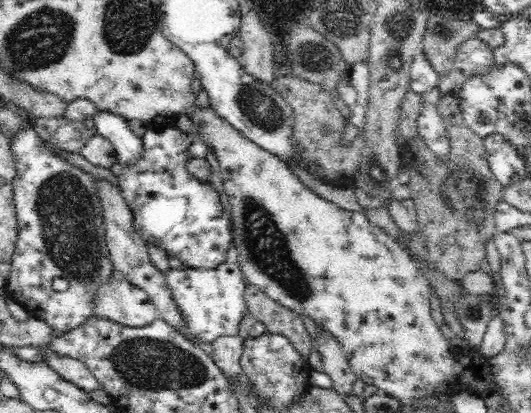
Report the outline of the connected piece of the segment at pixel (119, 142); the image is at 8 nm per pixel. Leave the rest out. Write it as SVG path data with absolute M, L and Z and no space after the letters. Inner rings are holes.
M98 110L93 119L97 134L107 138L114 145L118 163L124 167L138 162L140 154L144 152L142 137L134 134L127 119L106 110Z

